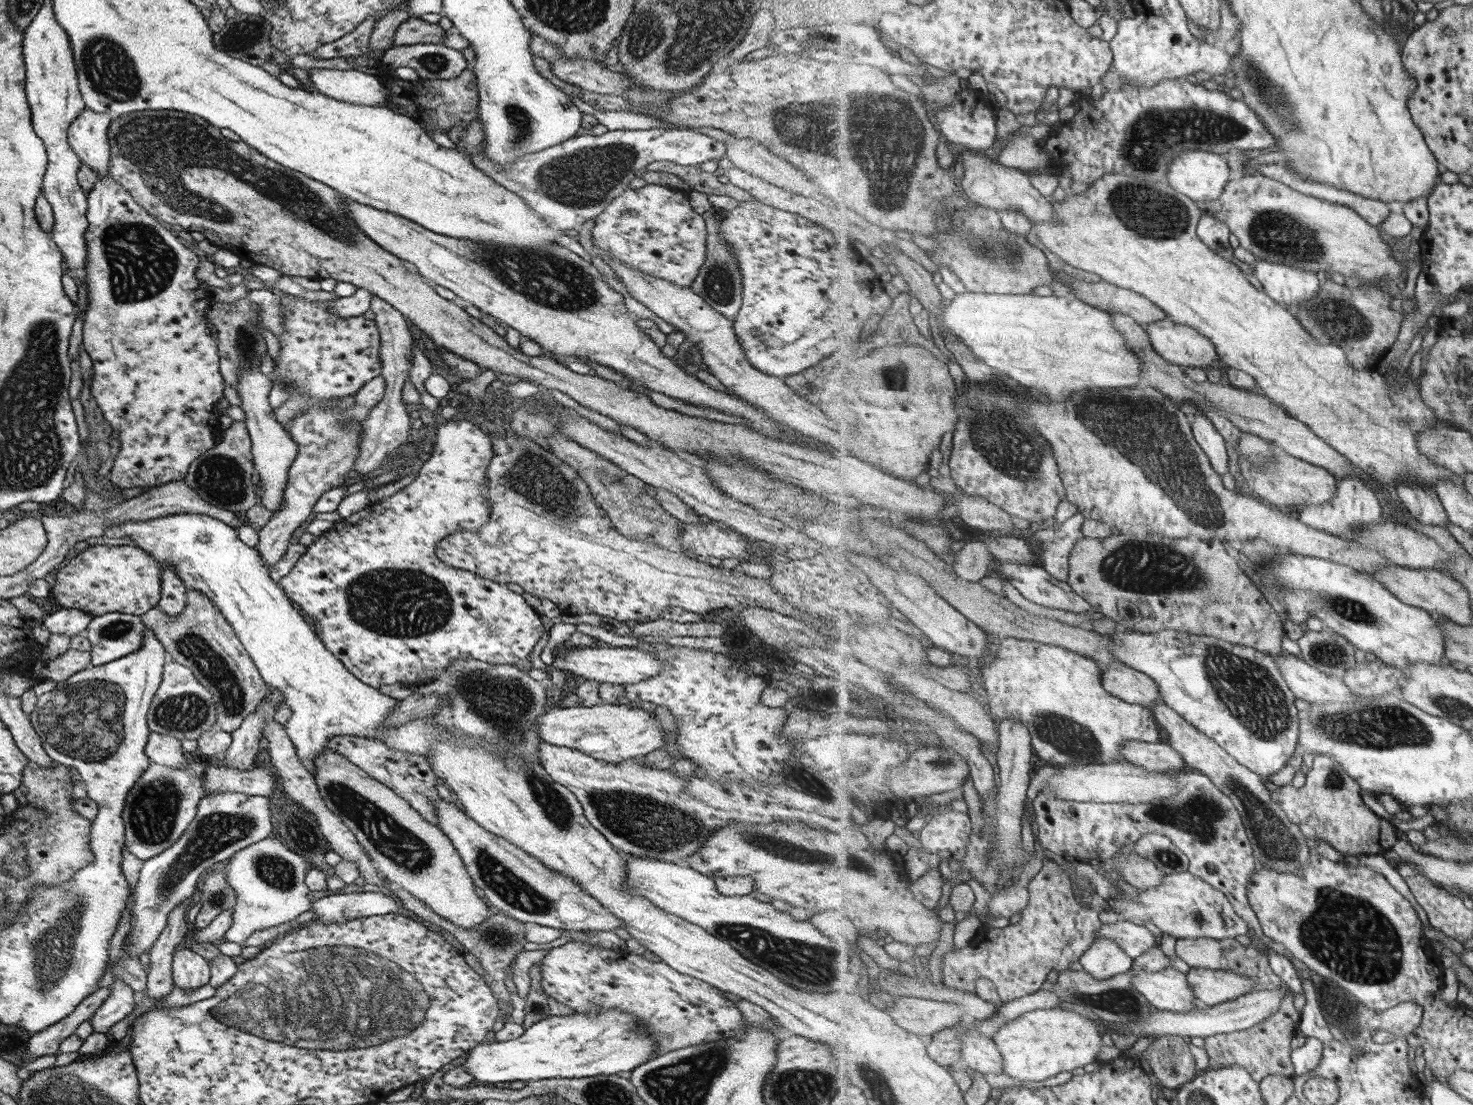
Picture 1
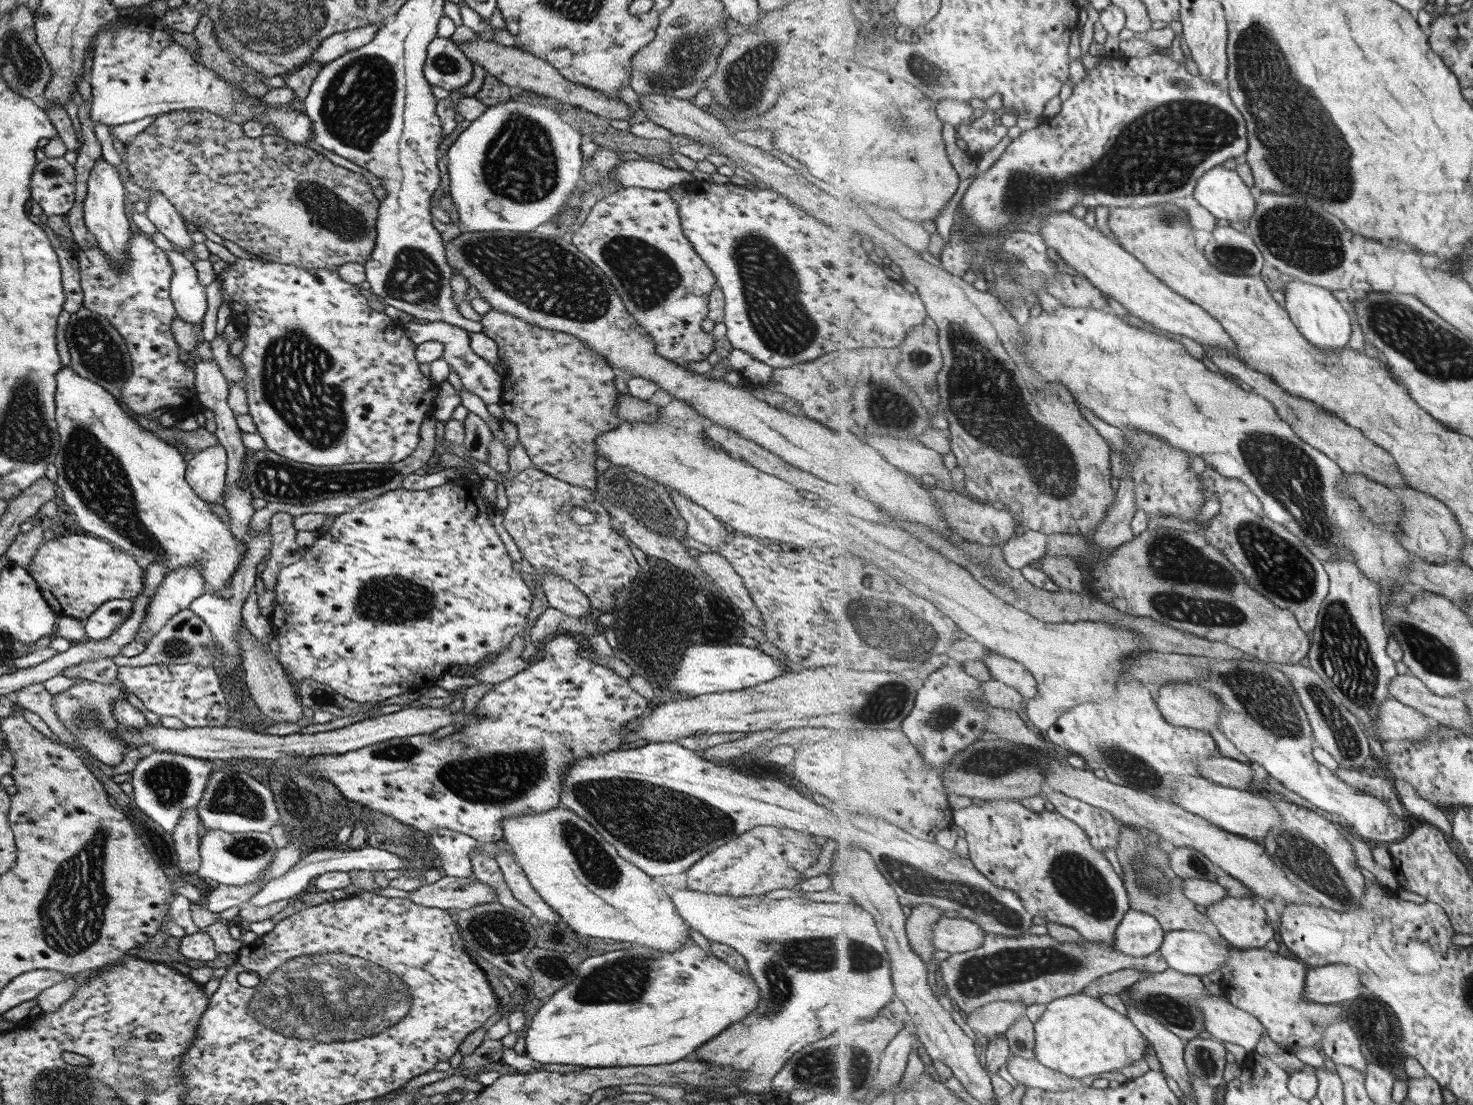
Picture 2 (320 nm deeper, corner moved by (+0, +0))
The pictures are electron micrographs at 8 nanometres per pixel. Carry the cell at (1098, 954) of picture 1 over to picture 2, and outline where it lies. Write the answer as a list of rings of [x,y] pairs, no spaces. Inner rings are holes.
[[[1131,909],[1116,934],[1116,948],[1129,956],[1145,957],[1160,950],[1166,930],[1153,915]]]

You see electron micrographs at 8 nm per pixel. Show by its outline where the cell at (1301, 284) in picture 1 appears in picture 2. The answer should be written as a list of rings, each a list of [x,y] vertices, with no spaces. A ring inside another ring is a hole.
[[[1287,279],[1285,284],[1285,306],[1301,334],[1317,348],[1342,350],[1351,342],[1351,316],[1343,302],[1335,299],[1331,290],[1298,279]]]

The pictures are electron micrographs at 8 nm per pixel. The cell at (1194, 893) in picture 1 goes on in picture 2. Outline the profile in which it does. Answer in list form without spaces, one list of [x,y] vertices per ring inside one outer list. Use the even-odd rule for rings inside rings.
[[[1228,896],[1211,906],[1207,906],[1203,912],[1218,926],[1222,934],[1221,939],[1225,943],[1231,943],[1233,948],[1263,948],[1267,946],[1267,942],[1271,942],[1275,938],[1275,928],[1263,908],[1263,901],[1263,898],[1257,896],[1250,898]]]

